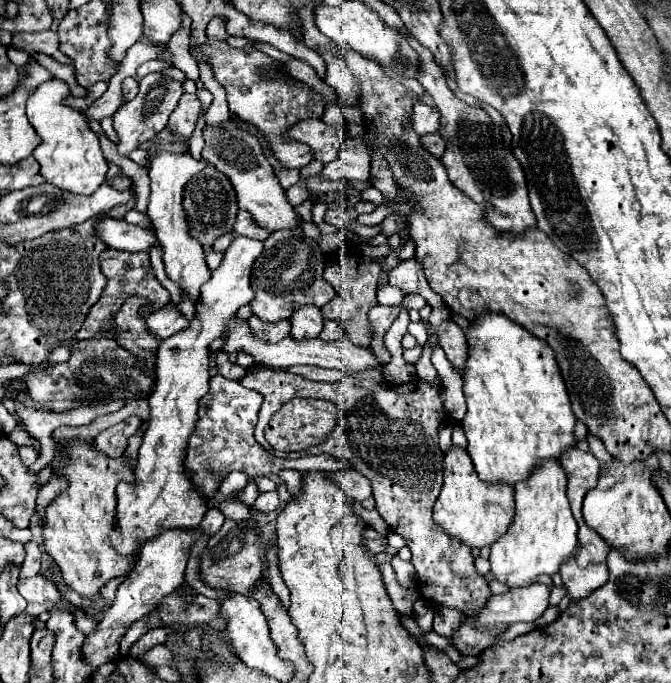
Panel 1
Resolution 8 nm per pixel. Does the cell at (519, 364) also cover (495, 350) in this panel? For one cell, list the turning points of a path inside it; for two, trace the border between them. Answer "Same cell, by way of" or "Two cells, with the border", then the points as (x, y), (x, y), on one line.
Same cell, by way of (507, 360)

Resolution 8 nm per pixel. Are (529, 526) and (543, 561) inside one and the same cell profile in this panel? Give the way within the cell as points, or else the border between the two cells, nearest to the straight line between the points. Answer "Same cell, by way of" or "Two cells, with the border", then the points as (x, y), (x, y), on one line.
Same cell, by way of (539, 542)

